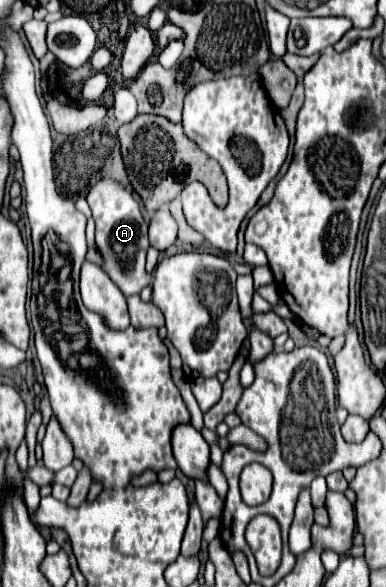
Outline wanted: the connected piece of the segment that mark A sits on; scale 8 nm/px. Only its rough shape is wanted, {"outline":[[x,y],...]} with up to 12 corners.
{"outline":[[115,180],[75,202],[125,296],[151,284],[141,206]]}

